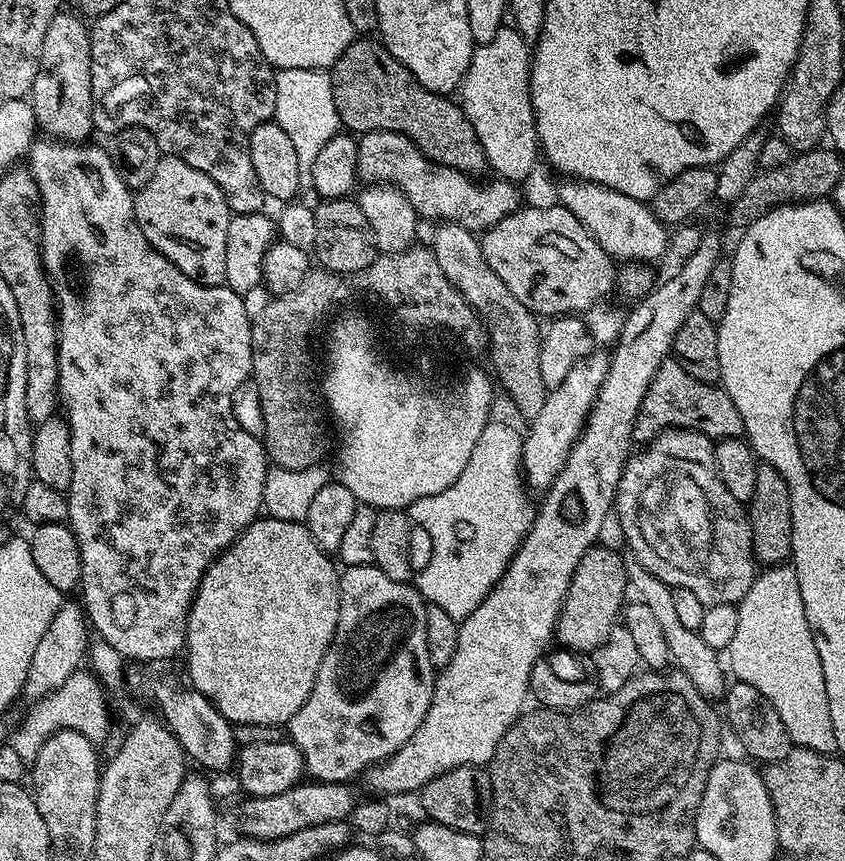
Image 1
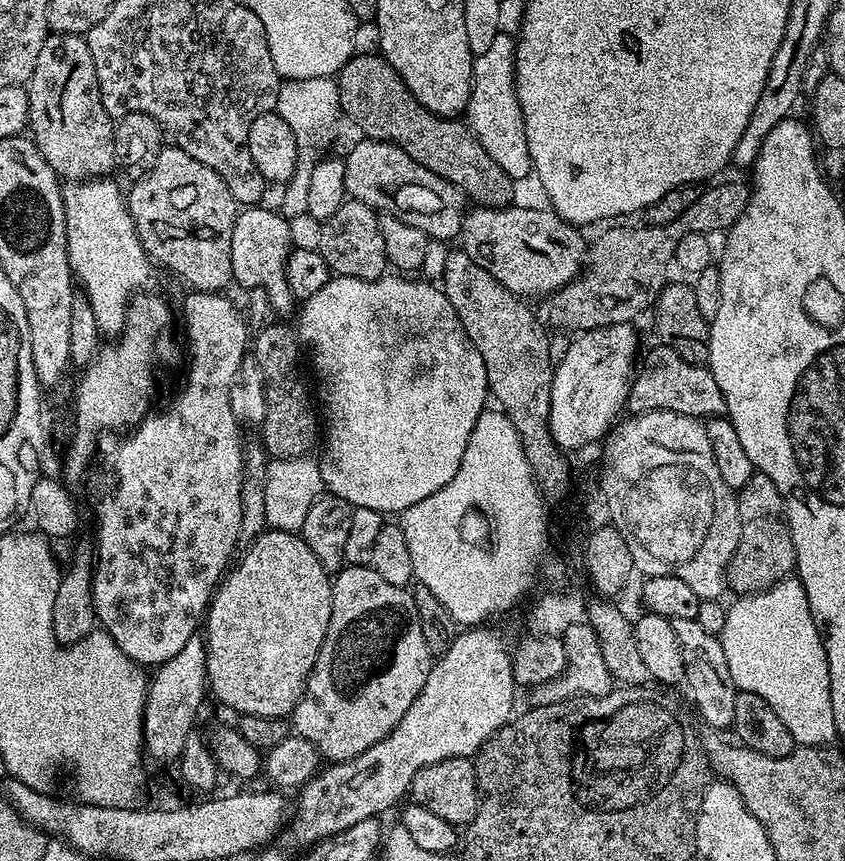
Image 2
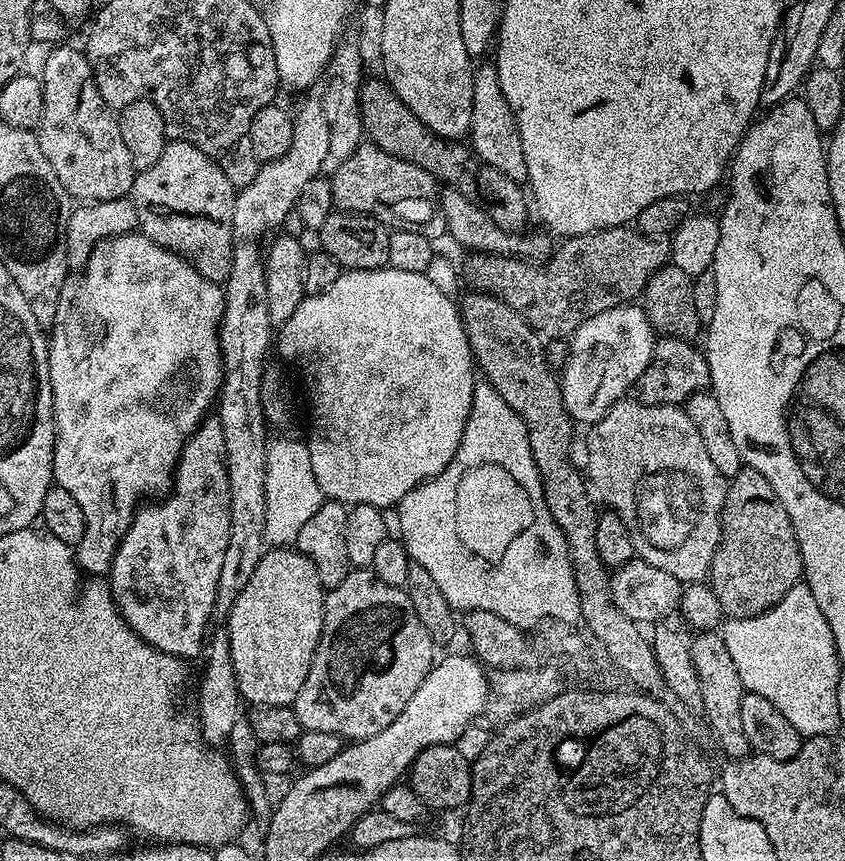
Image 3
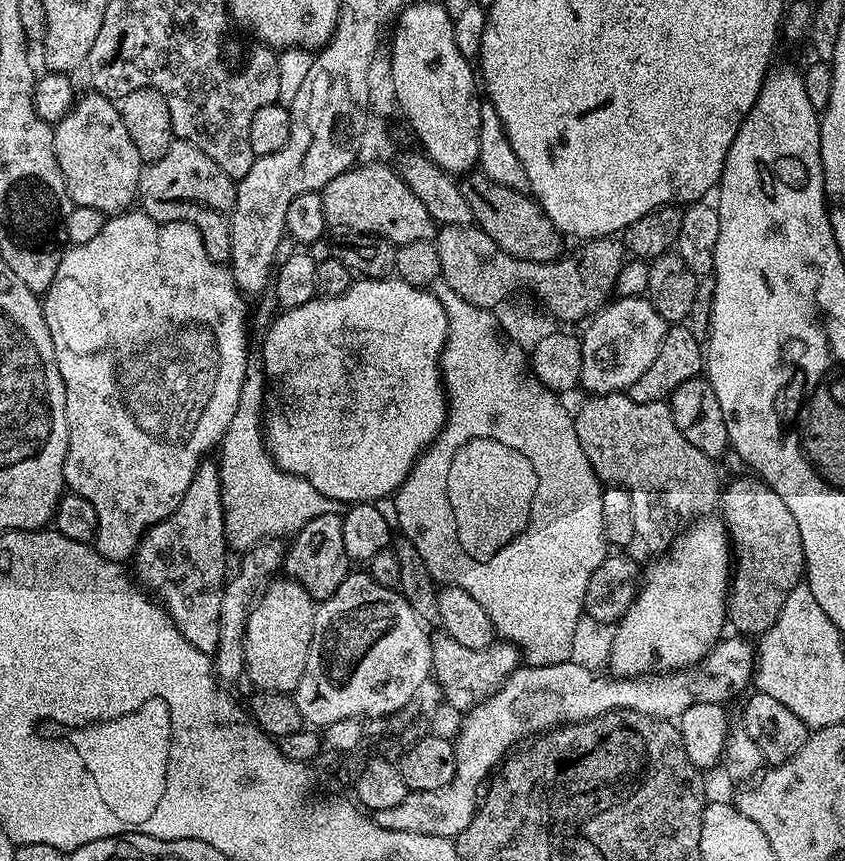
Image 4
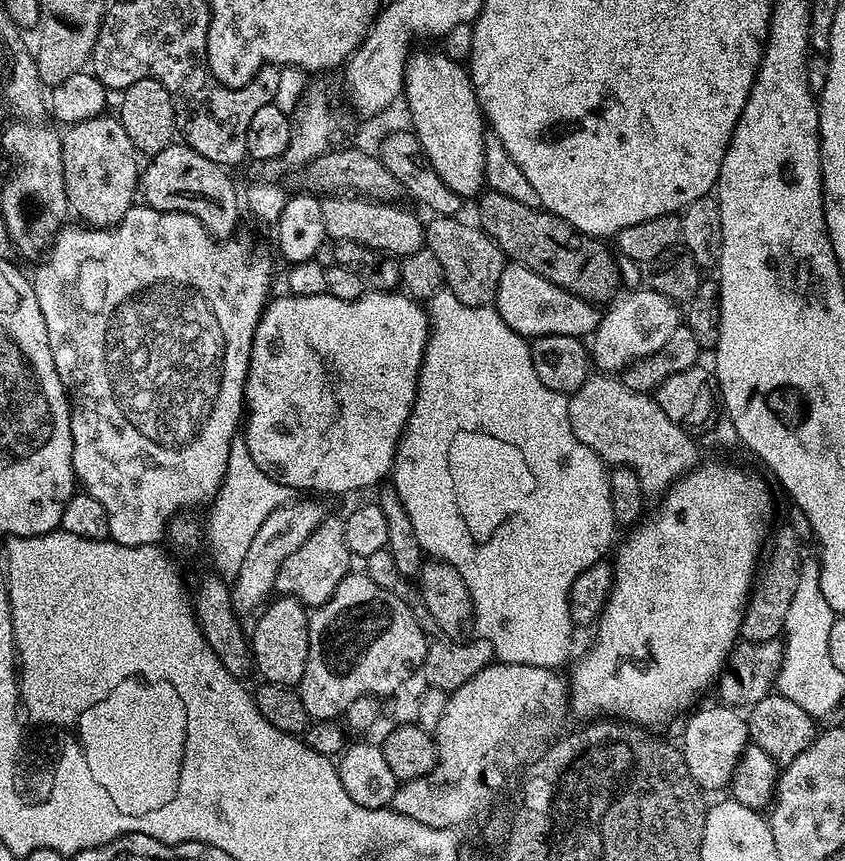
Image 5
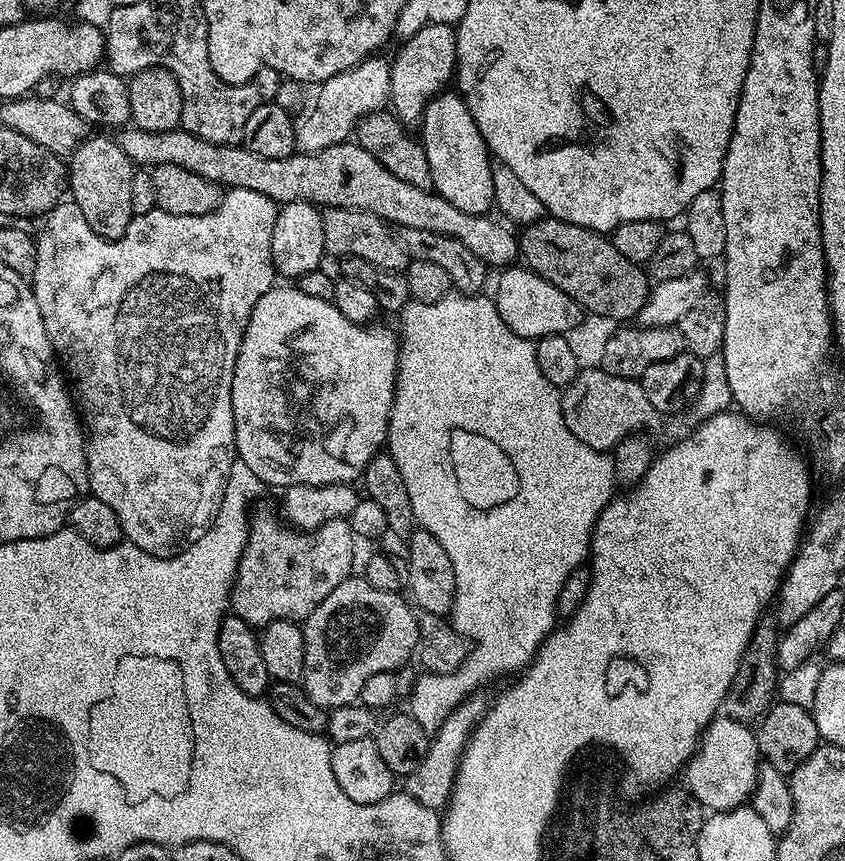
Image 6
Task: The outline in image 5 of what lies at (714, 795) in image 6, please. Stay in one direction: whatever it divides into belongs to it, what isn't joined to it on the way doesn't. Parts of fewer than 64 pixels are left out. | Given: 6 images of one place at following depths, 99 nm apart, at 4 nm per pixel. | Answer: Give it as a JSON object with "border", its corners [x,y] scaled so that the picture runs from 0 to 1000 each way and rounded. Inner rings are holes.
{"border":[[[846,821],[833,822],[830,827],[820,826],[813,833],[814,842],[809,846],[809,864],[807,863],[809,884],[817,894],[817,904],[821,904],[821,908],[831,918],[860,916],[866,909],[873,880],[888,863],[884,835],[878,834],[877,828],[870,822]]]}

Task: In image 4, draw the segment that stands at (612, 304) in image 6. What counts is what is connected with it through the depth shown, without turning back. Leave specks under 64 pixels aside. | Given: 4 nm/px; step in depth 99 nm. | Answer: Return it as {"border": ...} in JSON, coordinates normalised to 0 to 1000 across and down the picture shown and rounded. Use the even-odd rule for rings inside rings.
{"border":[[[560,197],[548,206],[544,214],[551,235],[556,235],[559,254],[599,295],[609,302],[645,307],[649,302],[664,301],[664,271],[659,269],[651,252],[645,249],[628,226],[604,221],[604,216],[592,216],[567,197]]]}

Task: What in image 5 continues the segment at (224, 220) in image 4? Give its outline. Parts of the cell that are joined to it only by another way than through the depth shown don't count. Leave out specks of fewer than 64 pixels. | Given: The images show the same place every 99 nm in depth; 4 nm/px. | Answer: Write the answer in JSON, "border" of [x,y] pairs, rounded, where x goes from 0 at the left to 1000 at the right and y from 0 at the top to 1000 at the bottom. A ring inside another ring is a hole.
{"border":[[[205,165],[169,192],[163,210],[169,236],[182,244],[225,249],[239,258],[239,262],[258,279],[271,278],[284,256],[286,228],[279,224],[279,214],[273,209],[271,196],[264,190],[239,184],[234,174],[217,165]],[[175,190],[175,192],[174,192]]]}

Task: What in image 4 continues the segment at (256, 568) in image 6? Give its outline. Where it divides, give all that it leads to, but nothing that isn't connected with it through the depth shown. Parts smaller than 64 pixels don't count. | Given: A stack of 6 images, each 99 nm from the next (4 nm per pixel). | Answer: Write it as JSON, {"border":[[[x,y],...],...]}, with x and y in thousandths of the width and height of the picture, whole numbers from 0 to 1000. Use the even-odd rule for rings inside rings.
{"border":[[[396,593],[374,599],[367,606],[362,606],[360,612],[349,619],[347,627],[350,628],[347,630],[346,636],[343,632],[336,647],[335,663],[344,672],[351,674],[375,699],[391,695],[391,690],[395,690],[395,685],[405,681],[414,663],[409,633],[405,630],[406,605],[406,598]]]}

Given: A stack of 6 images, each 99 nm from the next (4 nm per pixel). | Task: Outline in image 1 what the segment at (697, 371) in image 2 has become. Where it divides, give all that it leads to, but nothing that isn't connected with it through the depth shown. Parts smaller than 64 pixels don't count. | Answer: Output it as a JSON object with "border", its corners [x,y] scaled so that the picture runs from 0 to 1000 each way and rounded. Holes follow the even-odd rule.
{"border":[[[800,416],[786,418],[783,425],[779,425],[764,453],[764,462],[760,462],[748,510],[761,518],[791,497],[813,497],[815,502],[828,502],[844,512],[880,506],[878,481],[873,481],[873,472],[869,472],[864,458],[846,445],[818,438]]]}

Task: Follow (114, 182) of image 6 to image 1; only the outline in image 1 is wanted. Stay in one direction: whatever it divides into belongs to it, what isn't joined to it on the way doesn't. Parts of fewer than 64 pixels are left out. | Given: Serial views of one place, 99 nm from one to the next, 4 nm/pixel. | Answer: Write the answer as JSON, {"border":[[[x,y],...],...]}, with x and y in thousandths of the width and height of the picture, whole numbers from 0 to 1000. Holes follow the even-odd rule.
{"border":[[[72,12],[64,16],[54,44],[50,44],[50,63],[45,72],[45,86],[38,96],[36,120],[46,150],[72,165],[99,165],[110,157],[109,142],[109,69],[107,67],[107,33],[89,13]]]}

